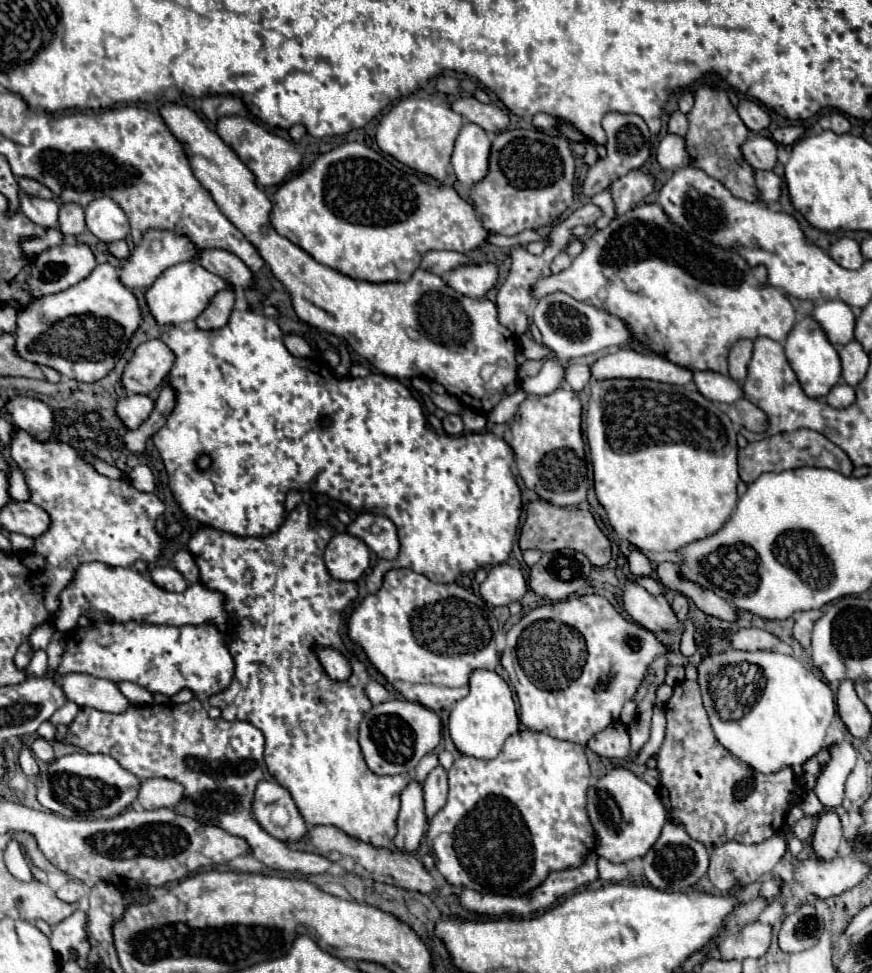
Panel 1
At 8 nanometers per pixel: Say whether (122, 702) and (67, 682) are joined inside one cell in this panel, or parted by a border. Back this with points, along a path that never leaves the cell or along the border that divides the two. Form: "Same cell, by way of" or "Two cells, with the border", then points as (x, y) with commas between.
Same cell, by way of (95, 700)

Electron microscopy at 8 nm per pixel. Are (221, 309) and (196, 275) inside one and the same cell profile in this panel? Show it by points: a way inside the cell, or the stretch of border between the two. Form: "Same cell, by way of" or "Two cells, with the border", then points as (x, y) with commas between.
Two cells, with the border (194, 323), (203, 313), (203, 310), (210, 306), (210, 301), (215, 297), (215, 294), (228, 289), (237, 292)

